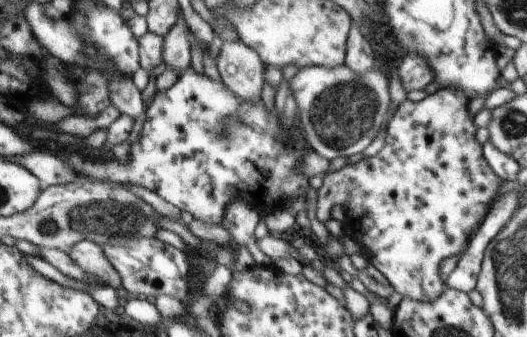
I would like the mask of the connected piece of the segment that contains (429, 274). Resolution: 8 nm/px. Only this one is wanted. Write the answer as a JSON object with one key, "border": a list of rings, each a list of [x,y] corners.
{"border":[[[445,88],[436,91],[434,94],[427,95],[423,100],[415,101],[406,98],[396,110],[393,118],[389,122],[387,128],[385,144],[379,150],[379,154],[371,156],[371,158],[363,158],[361,161],[346,165],[343,168],[325,174],[322,186],[317,190],[317,208],[316,216],[320,222],[326,223],[332,219],[331,212],[333,208],[341,204],[347,211],[349,221],[360,231],[359,244],[361,244],[362,252],[366,254],[368,262],[377,268],[394,288],[395,293],[402,297],[413,298],[413,300],[421,300],[421,302],[431,302],[443,294],[443,288],[447,286],[441,280],[441,260],[445,260],[451,254],[463,254],[461,250],[467,250],[467,236],[469,232],[477,226],[479,218],[487,218],[489,210],[493,208],[493,200],[497,200],[502,194],[500,186],[502,179],[493,172],[492,166],[485,156],[481,154],[481,146],[475,140],[475,126],[471,122],[471,114],[467,112],[467,96],[463,90],[459,88]]]}

